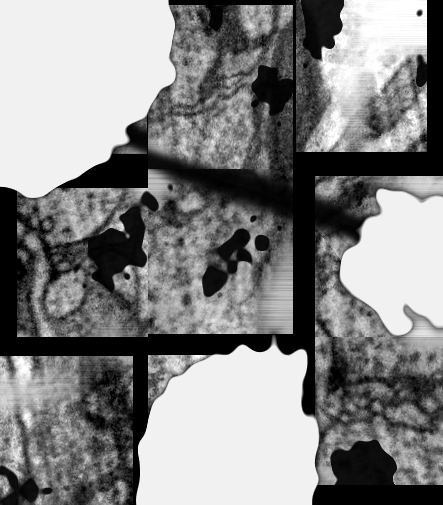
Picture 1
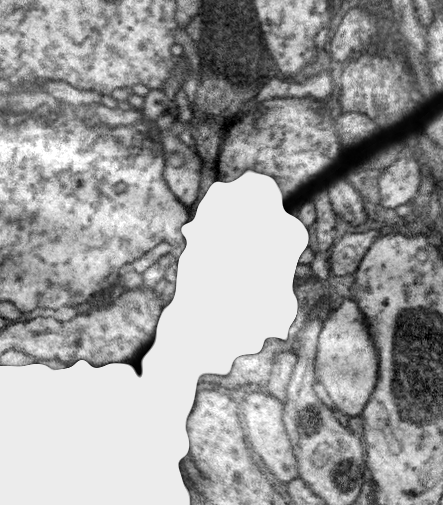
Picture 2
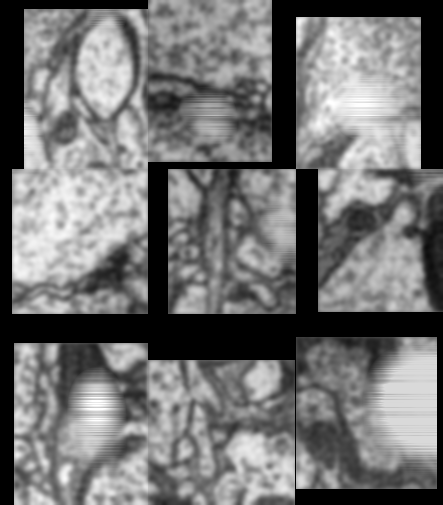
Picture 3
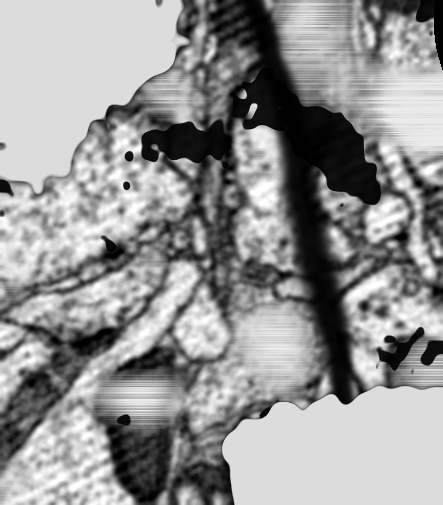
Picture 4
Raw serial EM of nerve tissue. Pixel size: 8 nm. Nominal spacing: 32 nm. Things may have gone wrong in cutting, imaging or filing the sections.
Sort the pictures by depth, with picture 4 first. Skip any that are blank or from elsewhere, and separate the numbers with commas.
4, 1, 2, 3

